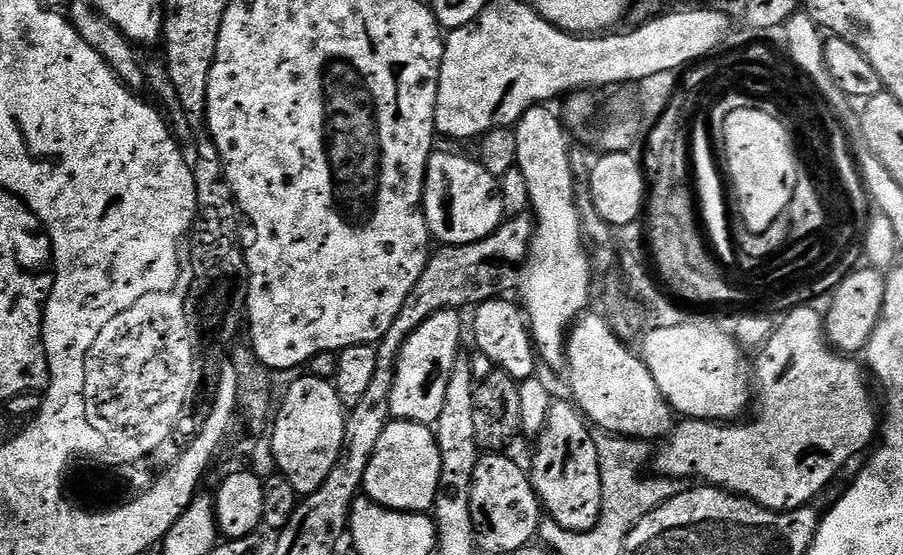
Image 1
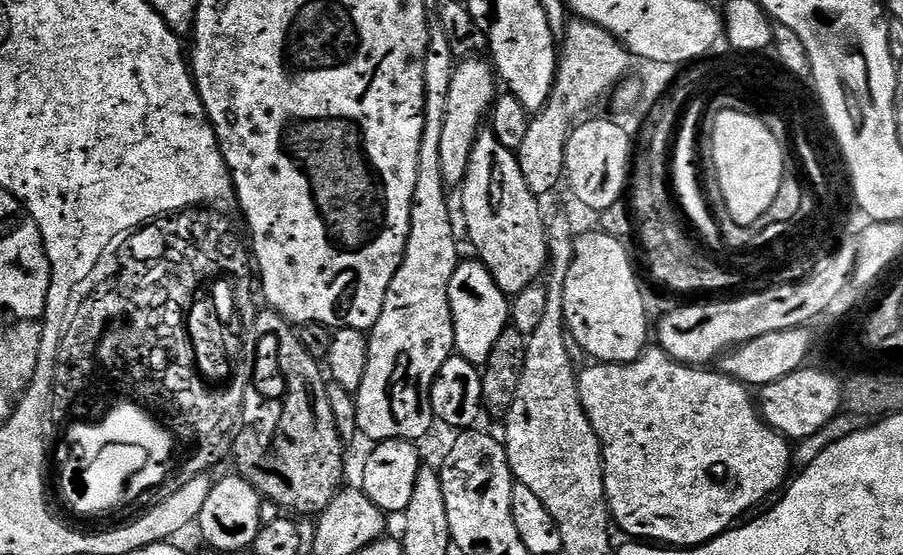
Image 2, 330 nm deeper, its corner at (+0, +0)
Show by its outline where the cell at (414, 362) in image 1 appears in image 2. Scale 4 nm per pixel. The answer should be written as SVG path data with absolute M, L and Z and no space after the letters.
M433 23L428 33L424 59L424 133L422 146L418 150L418 182L414 186L410 234L398 274L394 274L394 282L390 282L390 290L386 290L382 314L367 333L366 378L362 378L362 386L354 393L359 435L369 436L372 442L420 442L431 430L434 425L432 384L456 347L448 287L458 255L452 212L448 209L449 189L444 182L440 159L444 111L457 63L458 57L454 50L450 50L450 42L446 42L442 26Z

